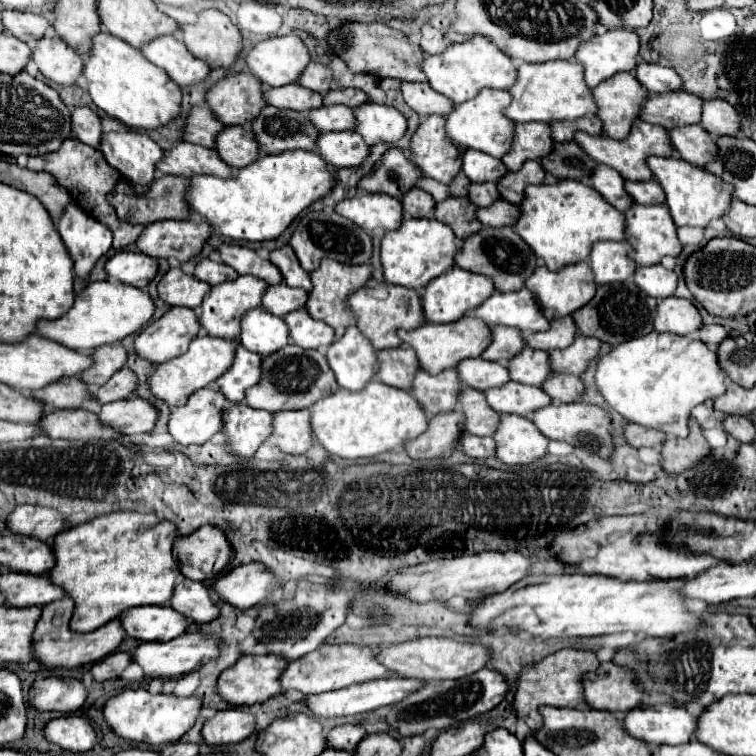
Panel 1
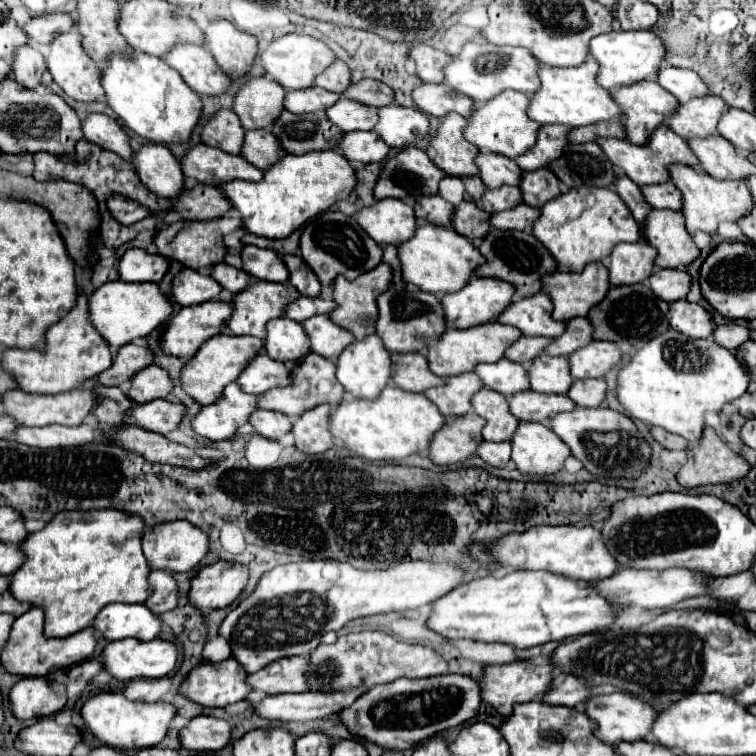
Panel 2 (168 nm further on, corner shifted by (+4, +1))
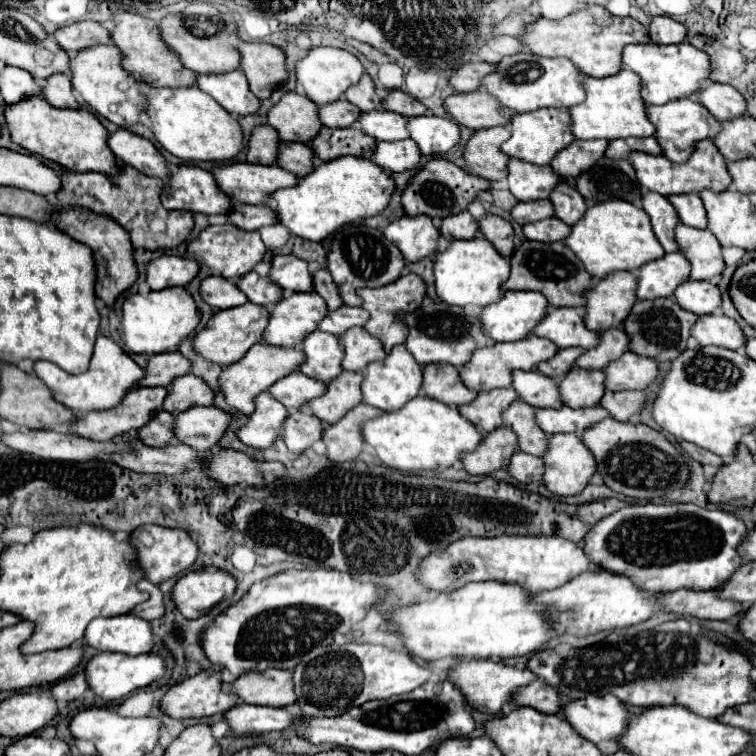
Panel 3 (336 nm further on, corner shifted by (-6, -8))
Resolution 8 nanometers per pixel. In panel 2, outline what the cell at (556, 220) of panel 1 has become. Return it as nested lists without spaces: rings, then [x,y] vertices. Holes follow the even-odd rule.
[[[582,186],[560,194],[542,208],[542,216],[534,222],[532,234],[554,254],[558,266],[568,272],[582,270],[592,260],[606,260],[618,242],[638,242],[642,226],[632,218],[622,198],[610,188]]]

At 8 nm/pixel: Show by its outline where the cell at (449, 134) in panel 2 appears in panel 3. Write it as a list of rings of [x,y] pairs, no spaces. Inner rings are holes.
[[[500,125],[474,131],[474,135],[468,139],[462,151],[464,169],[476,173],[478,177],[490,183],[506,179],[508,155],[500,153],[500,143],[506,141],[508,137],[510,137],[510,129]]]

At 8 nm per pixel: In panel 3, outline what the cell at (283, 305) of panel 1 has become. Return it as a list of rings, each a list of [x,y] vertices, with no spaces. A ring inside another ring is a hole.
[[[342,305],[336,311],[330,311],[320,323],[318,329],[332,333],[332,335],[340,335],[350,327],[362,327],[368,321],[368,313],[362,307],[348,307]]]

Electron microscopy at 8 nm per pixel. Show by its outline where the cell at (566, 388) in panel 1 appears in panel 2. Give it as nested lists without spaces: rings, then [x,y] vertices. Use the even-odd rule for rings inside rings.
[[[604,378],[598,380],[576,380],[574,386],[570,388],[568,396],[578,404],[578,406],[588,406],[588,408],[598,408],[606,400],[606,382]]]

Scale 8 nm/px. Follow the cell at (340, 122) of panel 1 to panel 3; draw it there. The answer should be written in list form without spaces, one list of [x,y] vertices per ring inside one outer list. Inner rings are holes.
[[[376,109],[376,111],[360,113],[358,123],[360,123],[362,131],[366,135],[374,137],[376,141],[400,141],[400,139],[408,137],[406,117],[392,113],[392,111]]]

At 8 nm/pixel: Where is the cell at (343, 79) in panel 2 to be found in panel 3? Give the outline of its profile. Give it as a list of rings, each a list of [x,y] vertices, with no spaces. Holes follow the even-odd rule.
[[[362,75],[360,83],[348,87],[348,91],[344,93],[344,97],[354,103],[360,111],[372,111],[372,109],[380,109],[380,97],[374,91],[374,83],[370,79],[370,75]]]

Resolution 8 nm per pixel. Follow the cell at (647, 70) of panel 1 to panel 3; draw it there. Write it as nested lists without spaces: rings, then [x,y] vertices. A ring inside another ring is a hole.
[[[710,83],[694,93],[694,99],[702,103],[718,121],[734,119],[746,111],[744,97],[732,87],[724,83]]]

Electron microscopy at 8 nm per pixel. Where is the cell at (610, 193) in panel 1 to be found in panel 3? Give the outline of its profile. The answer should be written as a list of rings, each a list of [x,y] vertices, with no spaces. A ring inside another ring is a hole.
[[[644,193],[642,195],[642,209],[648,213],[652,229],[660,245],[666,253],[678,251],[678,245],[674,241],[674,227],[678,225],[678,215],[674,207],[670,207],[670,201],[664,195],[658,193]]]

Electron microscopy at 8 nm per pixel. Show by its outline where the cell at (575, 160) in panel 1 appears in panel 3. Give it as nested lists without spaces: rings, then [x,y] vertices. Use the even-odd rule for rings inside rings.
[[[602,157],[594,167],[576,177],[574,185],[586,203],[624,199],[632,205],[640,205],[642,187],[628,159],[610,161]]]

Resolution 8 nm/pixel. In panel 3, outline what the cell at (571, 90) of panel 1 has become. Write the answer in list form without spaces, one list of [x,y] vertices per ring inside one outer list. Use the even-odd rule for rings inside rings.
[[[618,71],[616,75],[594,79],[584,77],[586,99],[580,105],[568,109],[570,131],[576,139],[626,139],[626,137],[650,137],[654,135],[654,125],[644,113],[644,103],[640,99],[640,79],[632,71]]]

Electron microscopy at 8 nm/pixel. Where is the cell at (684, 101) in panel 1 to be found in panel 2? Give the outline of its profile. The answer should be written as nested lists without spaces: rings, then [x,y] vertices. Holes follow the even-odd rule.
[[[718,96],[694,98],[688,104],[680,104],[680,108],[666,120],[666,126],[686,140],[708,138],[718,134],[718,120],[726,112],[728,104]]]

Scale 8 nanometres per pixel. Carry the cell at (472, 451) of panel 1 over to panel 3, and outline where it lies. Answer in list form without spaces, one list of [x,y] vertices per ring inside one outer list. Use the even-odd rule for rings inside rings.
[[[516,451],[510,459],[510,463],[506,465],[506,471],[510,473],[510,477],[514,477],[516,481],[520,483],[530,483],[534,479],[540,481],[542,477],[542,459],[540,457],[534,457],[534,455],[528,455],[528,453],[520,453]]]

